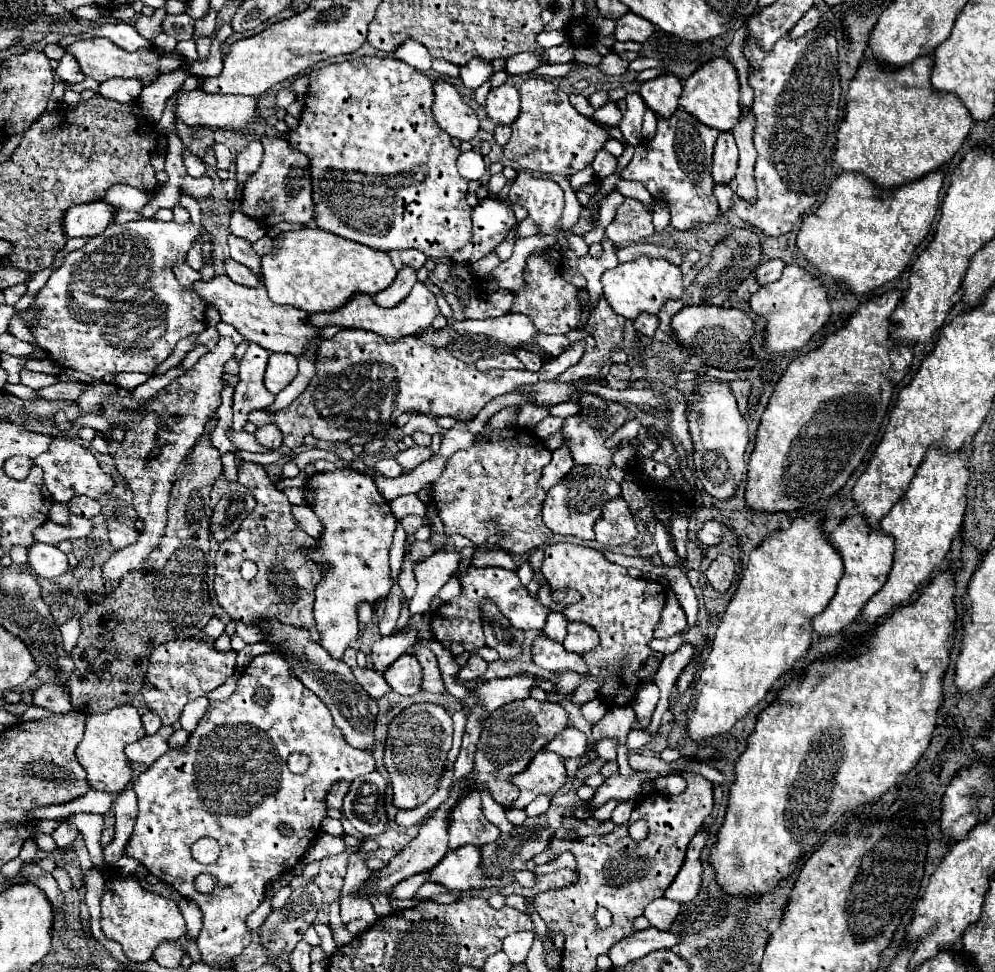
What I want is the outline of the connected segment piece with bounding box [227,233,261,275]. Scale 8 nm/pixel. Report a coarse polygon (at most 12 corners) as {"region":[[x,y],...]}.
{"region":[[229,233],[231,259],[259,275],[261,257],[253,243]]}

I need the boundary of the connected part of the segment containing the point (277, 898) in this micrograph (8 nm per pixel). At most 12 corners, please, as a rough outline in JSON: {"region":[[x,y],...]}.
{"region":[[289,885],[276,891],[271,899],[273,910],[281,909],[292,890]]}

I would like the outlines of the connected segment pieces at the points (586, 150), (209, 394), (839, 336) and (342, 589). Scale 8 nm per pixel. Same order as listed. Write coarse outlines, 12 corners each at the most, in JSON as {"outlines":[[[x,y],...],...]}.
{"outlines":[[[547,77],[521,83],[503,147],[521,169],[575,175],[607,141]],[[221,337],[147,401],[115,465],[143,531],[105,581],[143,567],[163,539],[175,471],[221,403]],[[897,291],[775,385],[751,515],[835,495],[879,435],[911,349]],[[349,467],[304,490],[323,525],[305,555],[321,647],[341,659],[359,605],[391,589],[397,519]]]}

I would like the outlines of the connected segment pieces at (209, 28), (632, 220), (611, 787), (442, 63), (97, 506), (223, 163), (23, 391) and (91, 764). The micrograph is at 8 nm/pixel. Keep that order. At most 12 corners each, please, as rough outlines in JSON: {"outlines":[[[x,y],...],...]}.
{"outlines":[[[213,9],[201,21],[195,21],[193,41],[215,33]],[[627,197],[607,227],[619,247],[649,237],[649,209]],[[637,773],[605,779],[585,803],[597,809],[611,799],[637,797],[643,779],[657,779],[659,773]],[[433,59],[439,75],[459,75],[459,67],[444,59]],[[87,497],[71,499],[71,511],[83,517],[103,513],[95,499]],[[219,143],[213,145],[217,169],[231,167],[231,151]],[[5,385],[9,393],[23,401],[39,399],[35,389],[27,385]],[[137,707],[87,715],[77,761],[89,785],[123,791],[123,751],[145,735]]]}

